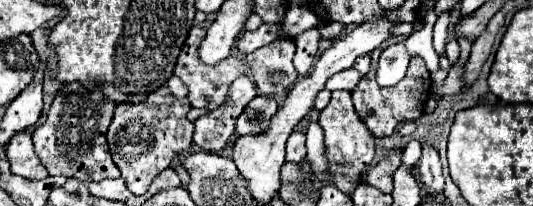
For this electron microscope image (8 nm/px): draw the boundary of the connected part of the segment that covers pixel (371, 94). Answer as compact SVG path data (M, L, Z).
M392 36L377 47L375 50L379 50L379 52L377 54L373 52L371 70L363 76L361 82L355 86L355 90L351 92L353 104L355 104L355 110L357 110L359 118L365 118L365 124L367 124L367 128L371 132L375 132L375 138L391 136L399 122L413 122L413 120L417 120L423 114L423 106L425 106L425 102L427 102L427 98L430 96L433 83L431 74L425 68L425 60L423 58L413 58L411 64L409 64L409 74L399 84L395 84L393 88L379 88L377 86L375 68L377 68L377 60L379 60L381 52L388 45L402 42L406 39L406 36Z

